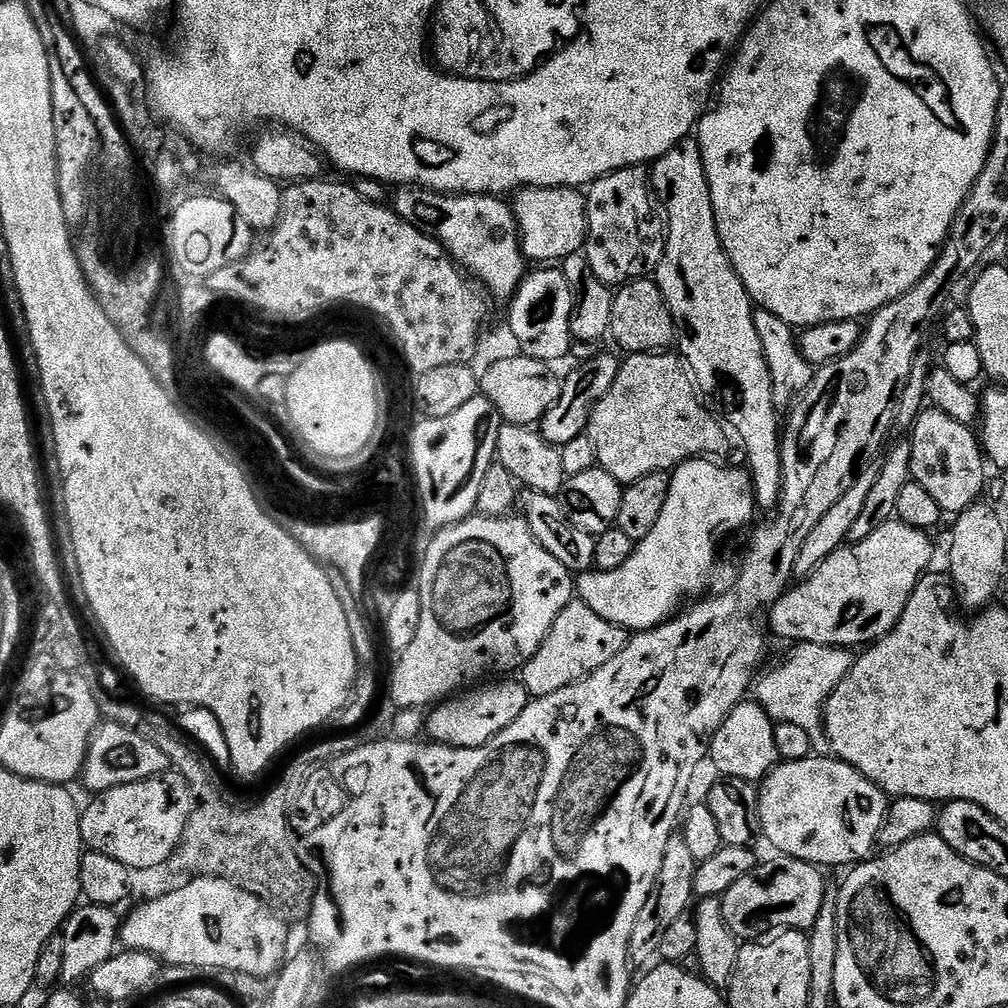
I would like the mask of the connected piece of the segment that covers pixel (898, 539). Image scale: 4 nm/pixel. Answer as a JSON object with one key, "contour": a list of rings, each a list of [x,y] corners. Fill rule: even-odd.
{"contour":[[[893,518],[887,524],[874,528],[866,538],[845,543],[844,547],[830,554],[830,558],[822,561],[812,571],[811,576],[801,579],[800,585],[789,587],[786,593],[767,609],[766,624],[771,635],[773,632],[784,640],[792,640],[791,642],[825,644],[849,650],[875,644],[902,618],[902,610],[906,610],[910,594],[914,594],[920,577],[929,571],[932,540],[928,536],[931,535],[927,531],[911,528]]]}

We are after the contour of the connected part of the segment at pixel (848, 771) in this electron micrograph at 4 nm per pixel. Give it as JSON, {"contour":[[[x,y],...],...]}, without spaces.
{"contour":[[[815,754],[805,760],[785,760],[777,764],[759,785],[758,795],[763,839],[768,839],[777,848],[777,853],[825,869],[840,868],[843,864],[855,866],[877,851],[880,831],[884,819],[888,817],[890,803],[886,793],[865,778],[858,769],[850,767],[844,760]]]}

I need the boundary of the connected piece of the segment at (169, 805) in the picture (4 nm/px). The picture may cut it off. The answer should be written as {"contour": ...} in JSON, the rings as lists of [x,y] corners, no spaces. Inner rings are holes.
{"contour":[[[178,770],[111,788],[93,800],[96,801],[83,809],[80,818],[83,847],[89,852],[106,854],[106,858],[114,858],[114,862],[122,862],[122,866],[133,870],[151,870],[168,863],[184,837],[194,807],[192,788]]]}

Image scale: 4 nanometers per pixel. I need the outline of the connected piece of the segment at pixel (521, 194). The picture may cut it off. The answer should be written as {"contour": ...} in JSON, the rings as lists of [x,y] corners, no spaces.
{"contour":[[[522,188],[515,193],[511,206],[520,231],[520,249],[529,261],[540,260],[536,262],[548,266],[553,262],[562,262],[568,256],[575,256],[583,249],[588,238],[588,201],[581,189]]]}

